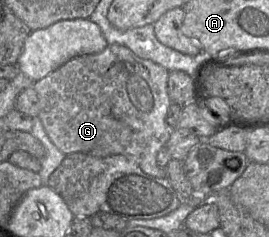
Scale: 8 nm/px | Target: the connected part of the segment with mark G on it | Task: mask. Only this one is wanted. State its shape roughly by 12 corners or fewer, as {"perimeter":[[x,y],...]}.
{"perimeter":[[123,45],[33,84],[66,155],[165,178],[170,72]]}

